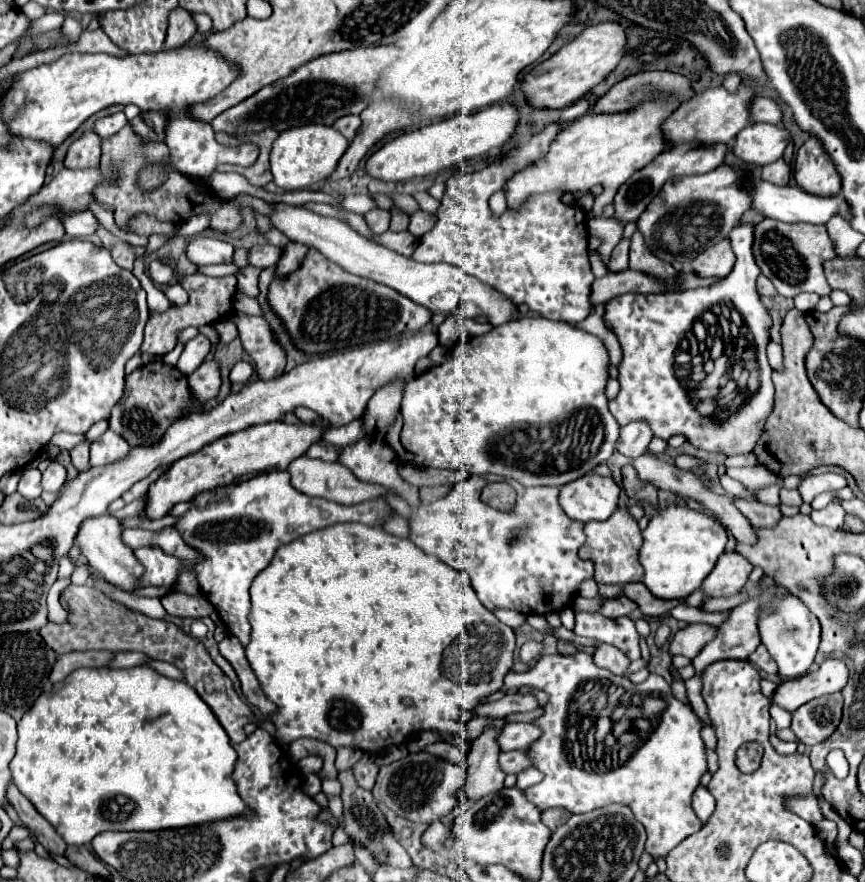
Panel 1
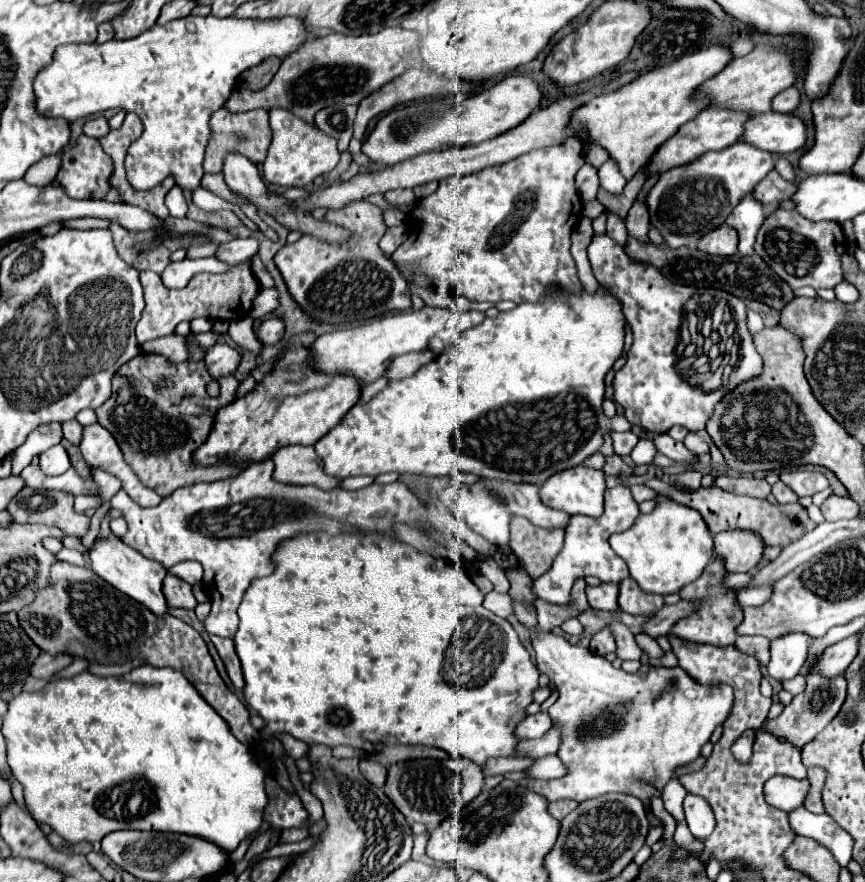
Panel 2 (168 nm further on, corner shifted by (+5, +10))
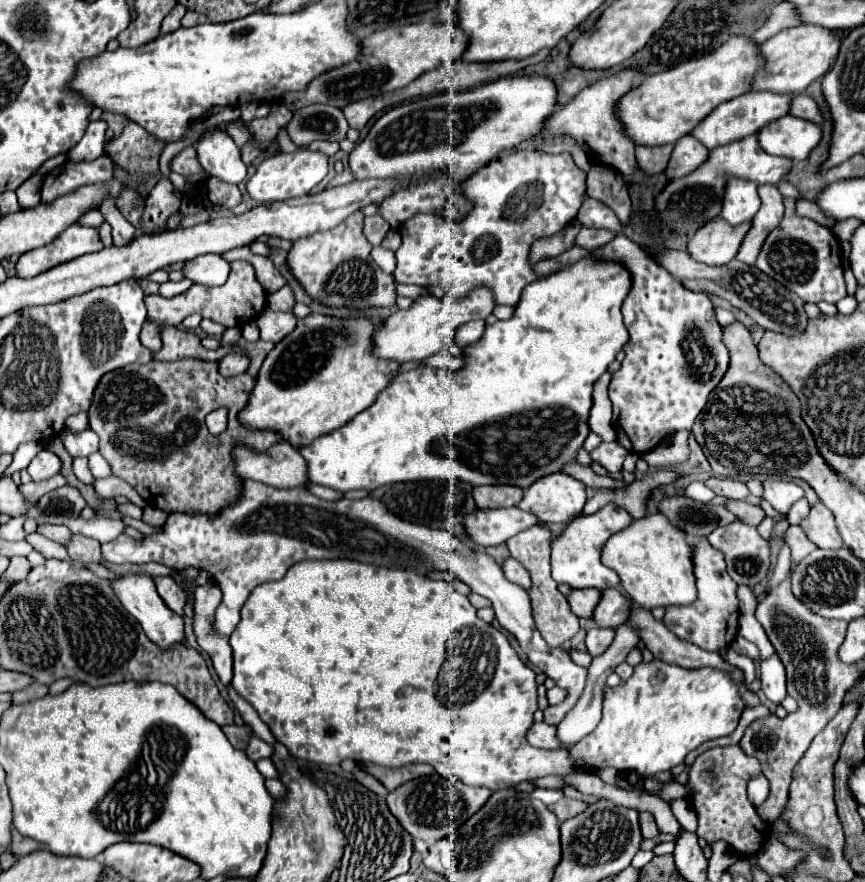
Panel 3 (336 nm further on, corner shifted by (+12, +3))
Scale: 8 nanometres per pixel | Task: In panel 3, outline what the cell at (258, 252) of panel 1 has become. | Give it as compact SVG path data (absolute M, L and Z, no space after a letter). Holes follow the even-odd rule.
M221 255L195 257L193 261L183 263L183 277L197 285L223 285L229 275L229 263Z

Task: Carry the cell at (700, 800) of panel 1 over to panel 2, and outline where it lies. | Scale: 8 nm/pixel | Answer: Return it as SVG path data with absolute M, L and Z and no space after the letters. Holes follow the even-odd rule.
M688 794L684 800L684 812L686 812L686 822L694 838L708 838L714 830L714 818L712 818L712 808L704 798L696 794Z

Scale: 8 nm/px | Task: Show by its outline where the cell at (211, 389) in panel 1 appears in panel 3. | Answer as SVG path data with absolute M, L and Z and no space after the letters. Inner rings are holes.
M227 355L219 361L219 371L223 377L233 377L245 373L249 367L249 357L247 355Z

